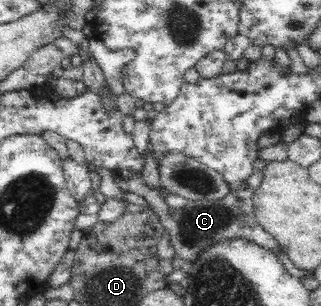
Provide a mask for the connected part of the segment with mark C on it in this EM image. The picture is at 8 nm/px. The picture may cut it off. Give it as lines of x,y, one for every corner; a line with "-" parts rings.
122,170
119,172
112,172
113,179
117,185
130,193
136,193
140,197
144,197
148,202
149,207
161,219
165,231
170,234
170,243
175,247
175,255
188,266
196,261
196,255
200,255
202,250
214,243
220,243
224,239
234,239
234,237
244,238
256,245
268,248
274,253
281,251
280,244
274,239
254,217
252,195
255,189
258,189
262,183
262,170
254,170
250,177
245,181
245,186
242,189
235,190
232,188
227,196
222,199
208,198
205,200
189,200
185,207
181,209
170,208
166,203
159,190
148,186
142,180
140,172
132,170

